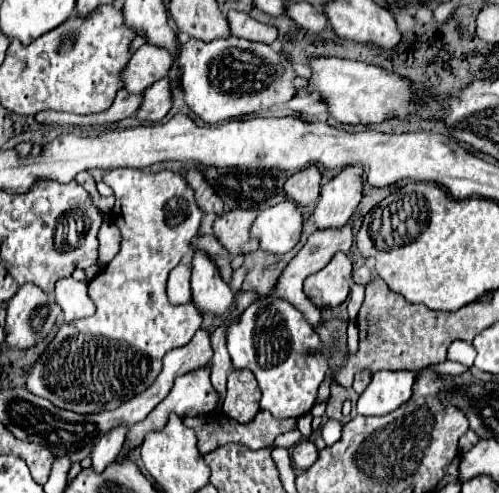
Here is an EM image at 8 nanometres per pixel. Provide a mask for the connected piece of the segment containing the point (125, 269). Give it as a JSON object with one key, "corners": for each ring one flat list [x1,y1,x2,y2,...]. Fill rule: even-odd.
{"corners":[[116,168,104,176,104,182,114,190,116,196,116,206,110,216,116,220,116,226,122,232,122,246,116,258,108,262,106,268,102,268,102,272,90,282,88,292,96,302,96,314,84,320,62,324,54,340,26,374,26,388,32,394,50,400,58,408,78,414,98,414,112,410,118,408,124,400,144,392,160,374,164,354,172,348,188,344,204,322,204,314,194,304,174,306,166,296,168,274,178,266,182,256,192,250,192,240,202,220,194,192,188,188,184,176,172,170,160,170,154,174,132,168]]}

